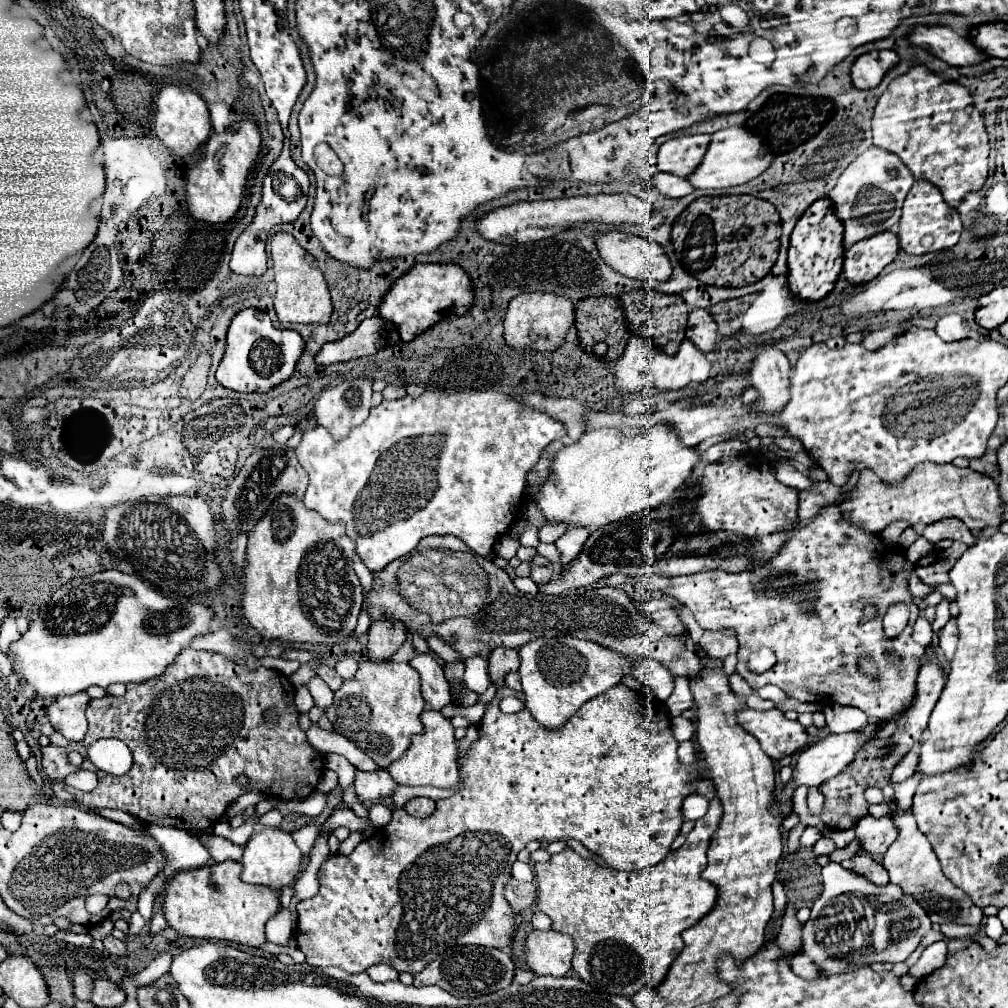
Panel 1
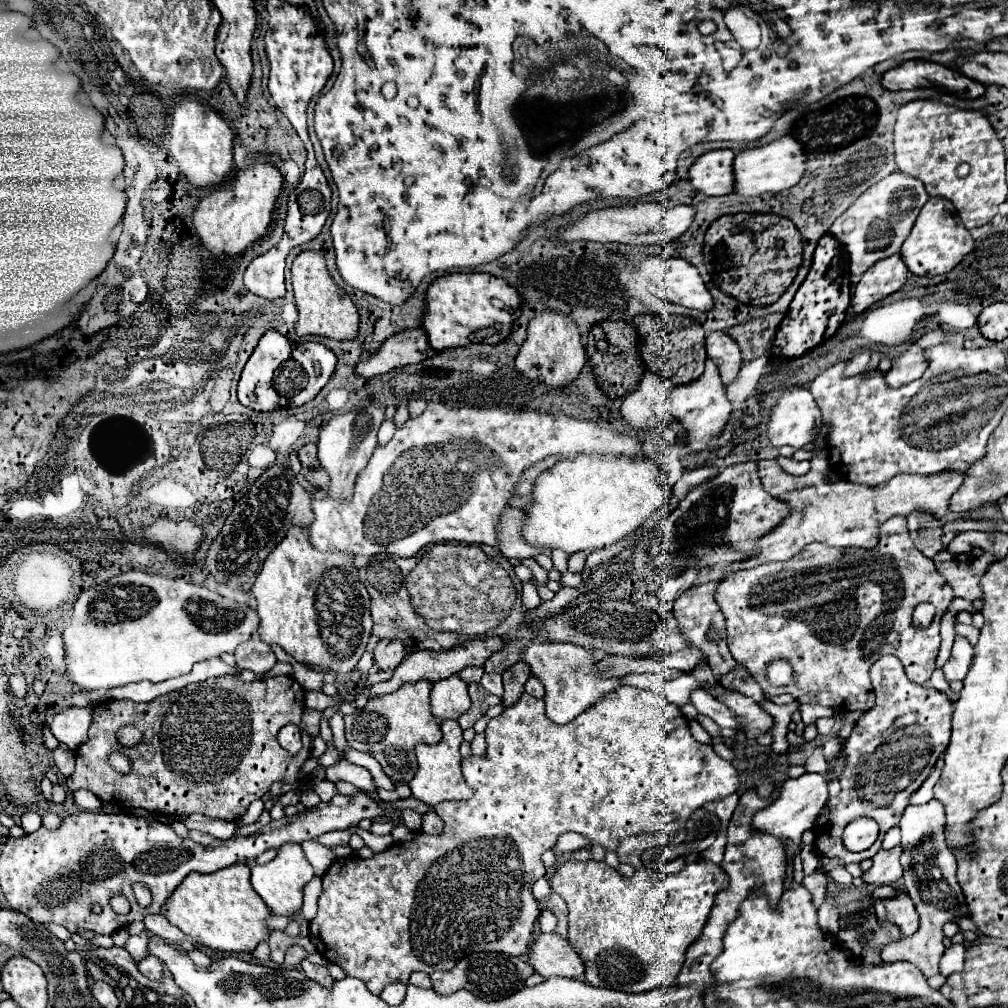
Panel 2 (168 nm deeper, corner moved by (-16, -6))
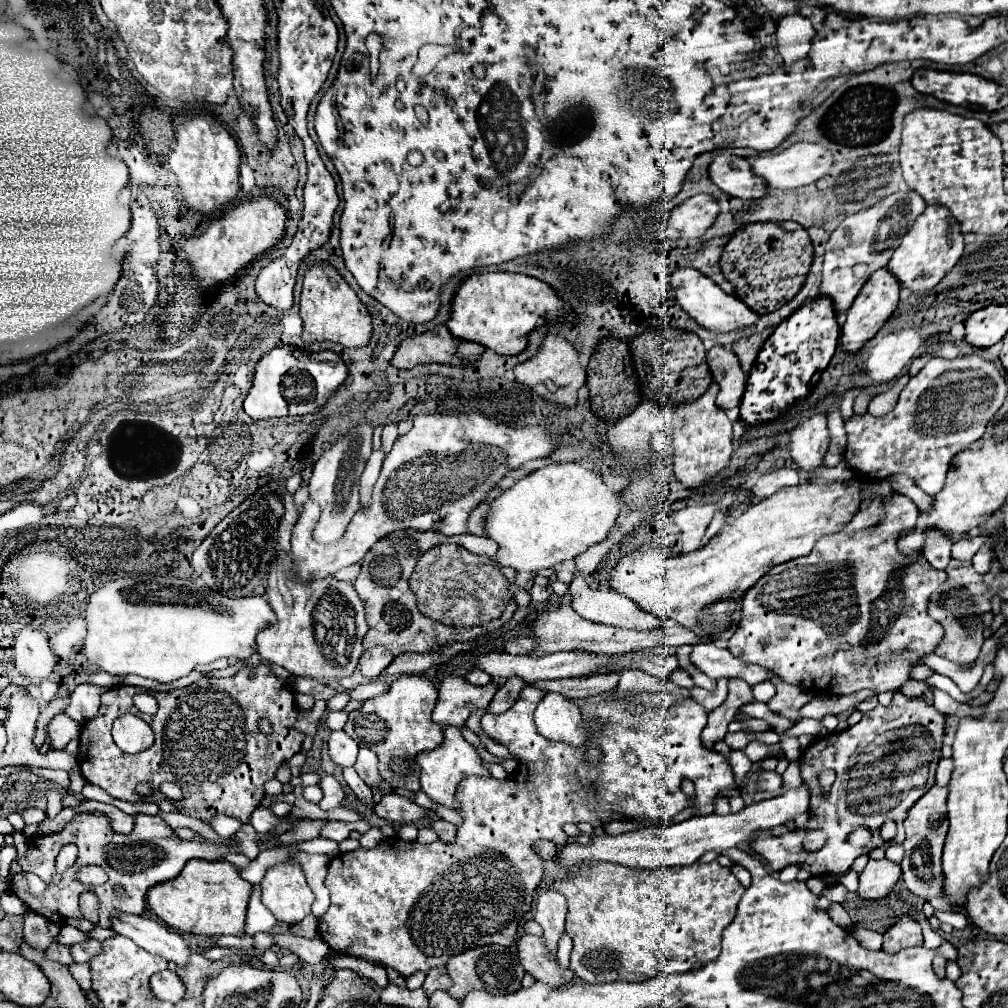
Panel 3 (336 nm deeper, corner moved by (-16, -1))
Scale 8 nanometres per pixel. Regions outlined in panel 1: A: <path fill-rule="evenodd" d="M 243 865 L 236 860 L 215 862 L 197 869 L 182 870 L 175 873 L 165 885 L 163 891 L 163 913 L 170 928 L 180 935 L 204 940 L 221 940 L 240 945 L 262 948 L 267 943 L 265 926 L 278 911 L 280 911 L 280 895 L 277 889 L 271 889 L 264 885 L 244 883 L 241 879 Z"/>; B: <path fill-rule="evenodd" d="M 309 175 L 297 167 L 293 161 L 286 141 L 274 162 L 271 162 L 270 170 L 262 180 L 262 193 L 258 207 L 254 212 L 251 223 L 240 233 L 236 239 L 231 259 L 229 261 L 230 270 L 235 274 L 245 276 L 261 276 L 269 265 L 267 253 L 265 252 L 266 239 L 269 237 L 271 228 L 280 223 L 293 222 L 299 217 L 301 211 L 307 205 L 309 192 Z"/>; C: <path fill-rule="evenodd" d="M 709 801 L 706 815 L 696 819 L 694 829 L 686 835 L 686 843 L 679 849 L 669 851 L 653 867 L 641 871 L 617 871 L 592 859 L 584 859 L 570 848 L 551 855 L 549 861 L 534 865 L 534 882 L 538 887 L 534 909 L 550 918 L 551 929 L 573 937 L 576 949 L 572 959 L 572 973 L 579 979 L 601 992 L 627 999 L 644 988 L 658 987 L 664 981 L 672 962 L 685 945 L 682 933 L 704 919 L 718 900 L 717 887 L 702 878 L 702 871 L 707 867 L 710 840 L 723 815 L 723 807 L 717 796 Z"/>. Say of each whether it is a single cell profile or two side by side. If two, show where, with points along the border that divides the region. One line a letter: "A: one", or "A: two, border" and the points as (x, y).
A: one
B: one
C: one

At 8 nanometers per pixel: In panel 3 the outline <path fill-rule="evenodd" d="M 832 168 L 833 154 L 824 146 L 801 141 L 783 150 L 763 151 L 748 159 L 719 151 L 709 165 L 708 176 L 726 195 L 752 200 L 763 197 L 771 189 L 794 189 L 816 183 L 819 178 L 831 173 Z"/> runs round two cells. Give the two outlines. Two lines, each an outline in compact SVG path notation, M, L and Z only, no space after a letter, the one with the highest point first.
M803 141L794 143L783 150L763 151L756 156L750 156L747 160L752 173L765 180L765 187L768 190L804 187L812 182L816 183L819 178L831 173L834 168L833 154L824 149L824 146Z
M726 151L715 153L708 168L709 179L726 195L741 200L752 200L767 194L765 180L752 173L746 158L729 155Z

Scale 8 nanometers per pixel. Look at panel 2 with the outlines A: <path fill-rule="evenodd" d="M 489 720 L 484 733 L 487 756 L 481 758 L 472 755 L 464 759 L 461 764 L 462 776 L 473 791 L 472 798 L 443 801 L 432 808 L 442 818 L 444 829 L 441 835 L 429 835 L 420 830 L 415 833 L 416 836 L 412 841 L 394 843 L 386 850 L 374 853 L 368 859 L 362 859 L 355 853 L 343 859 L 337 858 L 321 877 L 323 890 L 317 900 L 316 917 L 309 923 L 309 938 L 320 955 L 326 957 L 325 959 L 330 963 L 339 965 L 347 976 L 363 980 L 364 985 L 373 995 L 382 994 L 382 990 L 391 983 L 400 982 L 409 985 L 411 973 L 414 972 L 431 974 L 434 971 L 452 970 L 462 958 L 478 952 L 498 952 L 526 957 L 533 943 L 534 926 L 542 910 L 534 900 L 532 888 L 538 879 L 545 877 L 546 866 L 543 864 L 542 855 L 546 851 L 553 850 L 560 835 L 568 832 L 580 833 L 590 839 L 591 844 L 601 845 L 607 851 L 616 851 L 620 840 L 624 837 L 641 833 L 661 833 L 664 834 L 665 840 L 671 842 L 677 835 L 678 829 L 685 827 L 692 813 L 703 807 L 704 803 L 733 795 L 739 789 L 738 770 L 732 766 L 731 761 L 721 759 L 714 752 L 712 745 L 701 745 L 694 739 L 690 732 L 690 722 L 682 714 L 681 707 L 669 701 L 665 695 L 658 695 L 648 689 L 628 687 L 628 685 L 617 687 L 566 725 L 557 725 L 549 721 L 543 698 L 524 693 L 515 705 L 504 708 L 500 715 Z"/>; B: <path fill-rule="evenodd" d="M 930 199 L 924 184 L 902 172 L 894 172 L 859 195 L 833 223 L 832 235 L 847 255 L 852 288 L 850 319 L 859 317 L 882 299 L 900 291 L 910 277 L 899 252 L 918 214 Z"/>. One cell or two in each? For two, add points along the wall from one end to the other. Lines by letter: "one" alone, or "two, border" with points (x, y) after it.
A: one
B: two, border (898, 253), (895, 252), (876, 261), (859, 278), (852, 289)

